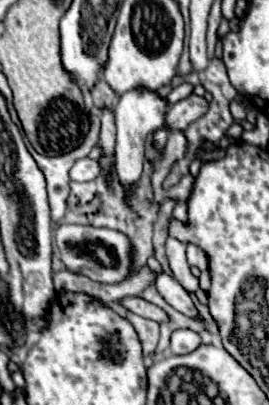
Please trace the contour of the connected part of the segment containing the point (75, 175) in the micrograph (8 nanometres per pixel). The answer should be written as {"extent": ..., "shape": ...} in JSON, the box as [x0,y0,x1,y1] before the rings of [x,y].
{"extent":[70,159,100,181],"shape":[[[78,159],[70,169],[72,181],[92,181],[98,175],[100,175],[100,165],[98,161],[92,161],[92,159]]]}

